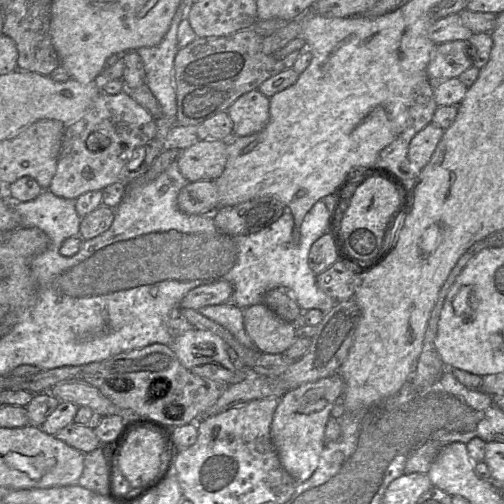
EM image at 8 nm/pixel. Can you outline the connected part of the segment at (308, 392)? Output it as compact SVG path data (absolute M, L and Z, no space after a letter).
M336 373L314 382L302 384L281 397L271 424L271 438L283 468L297 483L308 480L317 469L325 444L326 424L331 417L335 401L343 396L344 390L344 380Z

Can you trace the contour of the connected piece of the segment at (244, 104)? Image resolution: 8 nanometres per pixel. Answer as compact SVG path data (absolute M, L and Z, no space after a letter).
M258 89L232 103L227 113L233 123L233 136L249 136L261 131L269 121L269 103L269 98Z

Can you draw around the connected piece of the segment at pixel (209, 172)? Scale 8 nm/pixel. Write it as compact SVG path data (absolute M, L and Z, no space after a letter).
M199 140L179 153L178 167L189 182L216 180L222 175L227 161L225 140Z

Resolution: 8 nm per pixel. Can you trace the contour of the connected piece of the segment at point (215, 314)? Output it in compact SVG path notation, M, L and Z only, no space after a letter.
M228 301L223 304L202 307L198 312L229 330L242 345L256 349L253 340L245 330L243 310Z

